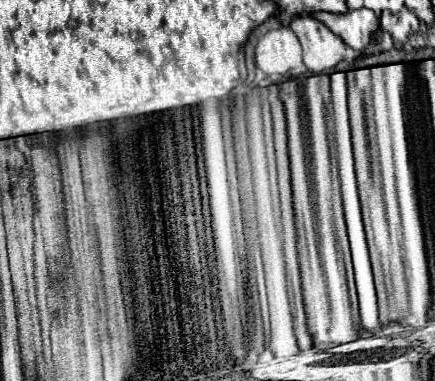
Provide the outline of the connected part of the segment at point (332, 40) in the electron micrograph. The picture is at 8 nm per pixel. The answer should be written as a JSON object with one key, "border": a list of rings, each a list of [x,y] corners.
{"border":[[[312,16],[294,18],[290,30],[298,36],[304,50],[304,66],[312,74],[332,70],[342,60],[354,62],[360,58],[360,52],[346,46],[342,38],[332,34],[322,22],[314,20]]]}

